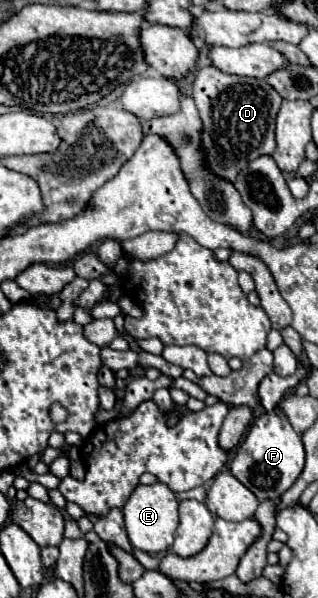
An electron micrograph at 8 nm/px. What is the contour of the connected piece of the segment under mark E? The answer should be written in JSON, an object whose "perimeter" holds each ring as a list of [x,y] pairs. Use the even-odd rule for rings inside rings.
{"perimeter":[[[164,483],[138,485],[132,491],[122,513],[124,513],[124,521],[126,521],[128,539],[136,549],[142,549],[150,555],[168,551],[168,547],[174,541],[174,531],[178,527],[178,501],[176,501],[174,491],[170,491]]]}

